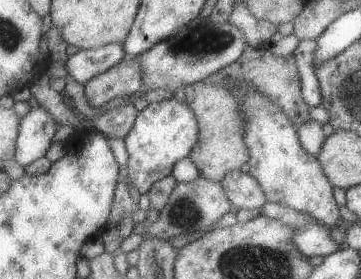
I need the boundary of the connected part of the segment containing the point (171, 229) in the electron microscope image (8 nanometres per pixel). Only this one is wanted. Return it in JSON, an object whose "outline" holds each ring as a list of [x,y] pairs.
{"outline":[[[201,176],[188,183],[177,183],[166,205],[162,208],[158,219],[146,227],[151,237],[167,241],[168,238],[180,234],[194,233],[217,222],[222,216],[234,211],[222,183]]]}

